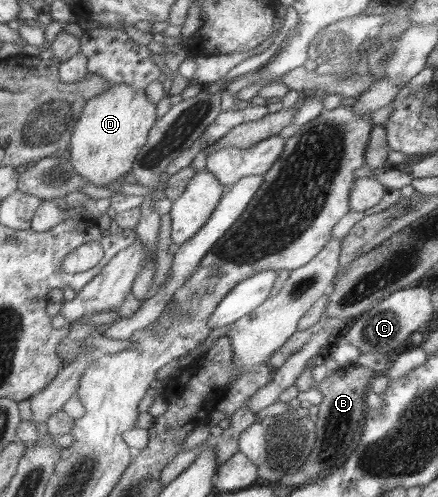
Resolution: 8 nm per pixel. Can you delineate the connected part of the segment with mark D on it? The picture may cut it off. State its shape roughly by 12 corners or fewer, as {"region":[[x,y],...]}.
{"region":[[143,91],[86,102],[66,159],[94,187],[131,173],[155,120]]}

